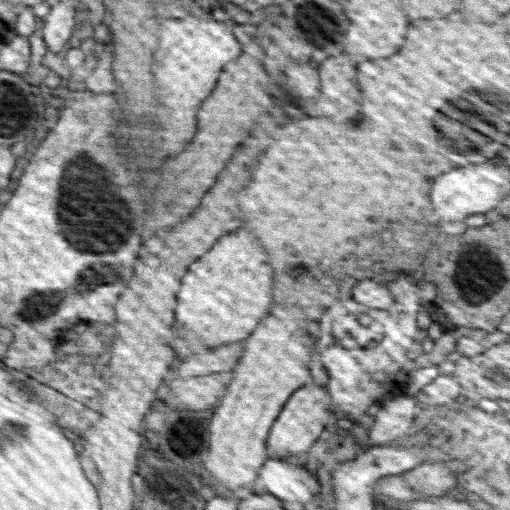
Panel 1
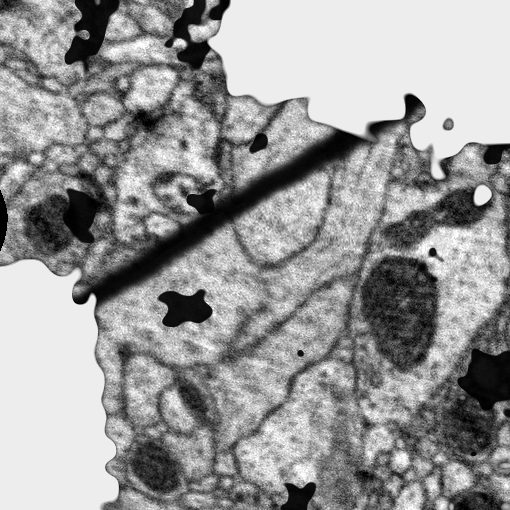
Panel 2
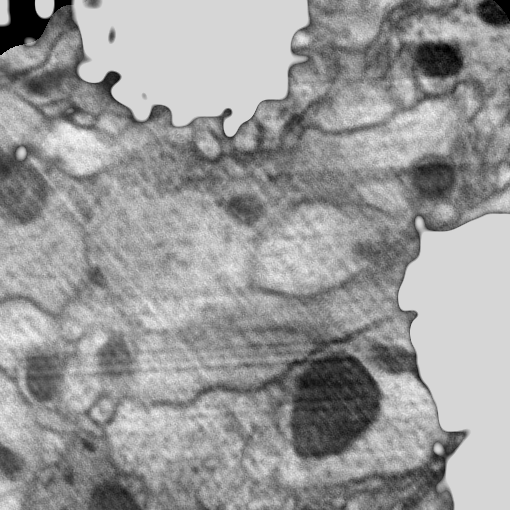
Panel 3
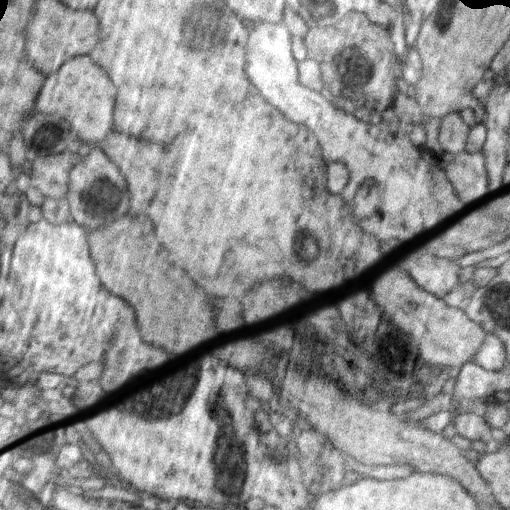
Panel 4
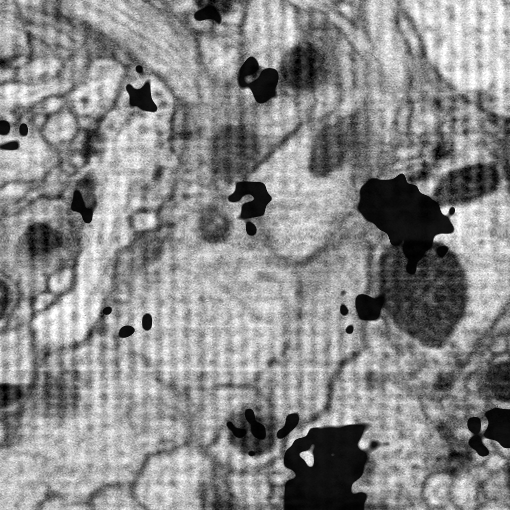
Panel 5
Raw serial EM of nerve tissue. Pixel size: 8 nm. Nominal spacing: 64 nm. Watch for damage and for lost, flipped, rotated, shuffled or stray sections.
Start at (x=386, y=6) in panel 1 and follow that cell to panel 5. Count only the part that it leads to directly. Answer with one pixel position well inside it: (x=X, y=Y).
(x=170, y=484)

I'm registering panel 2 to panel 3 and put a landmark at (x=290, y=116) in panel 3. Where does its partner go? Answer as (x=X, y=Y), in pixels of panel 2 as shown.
(x=210, y=150)

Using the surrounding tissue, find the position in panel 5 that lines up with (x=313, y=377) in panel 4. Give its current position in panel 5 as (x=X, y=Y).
(x=357, y=139)

